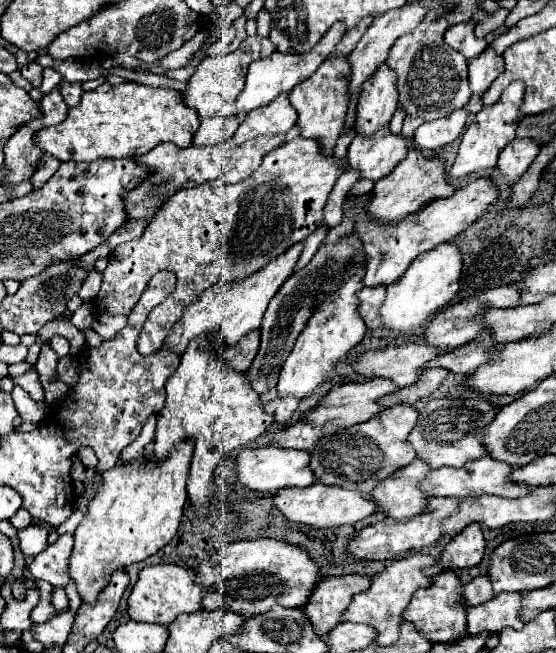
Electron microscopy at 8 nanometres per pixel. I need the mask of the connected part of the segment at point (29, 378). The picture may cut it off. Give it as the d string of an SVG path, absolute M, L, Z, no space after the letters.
M30 369L30 371L24 373L24 375L12 377L12 381L14 381L14 385L20 385L32 399L42 401L42 385L40 385L40 379L38 379L36 369Z

